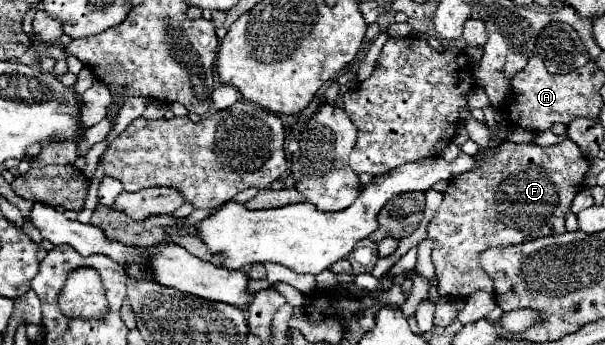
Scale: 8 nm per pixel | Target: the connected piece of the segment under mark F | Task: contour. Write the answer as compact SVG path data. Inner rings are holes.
M565 139L549 147L539 147L535 143L519 145L503 141L495 149L481 151L479 167L449 181L443 205L439 207L439 211L435 213L435 217L427 227L427 239L435 241L431 257L435 263L435 277L441 297L463 299L473 291L487 291L487 293L495 291L491 277L483 273L483 267L479 263L479 255L485 249L519 245L537 237L565 233L567 231L565 213L569 211L573 197L579 193L587 169L589 169L587 157L583 157L579 147L571 139Z

